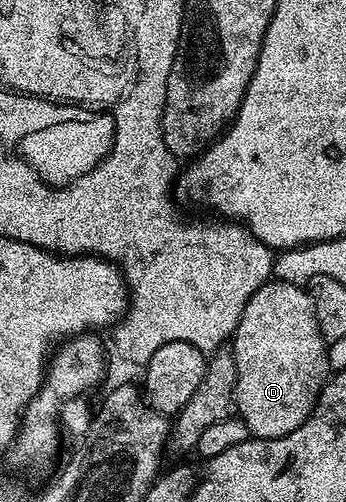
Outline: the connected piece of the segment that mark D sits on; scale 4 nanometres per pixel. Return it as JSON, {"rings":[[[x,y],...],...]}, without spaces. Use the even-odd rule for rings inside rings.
{"rings":[[[268,280],[264,286],[257,288],[257,292],[253,292],[253,296],[249,296],[233,335],[233,353],[237,366],[237,414],[245,420],[252,436],[280,438],[297,429],[315,411],[323,383],[329,377],[327,347],[328,343],[321,336],[321,328],[317,328],[317,312],[313,312],[311,295],[302,285]]]}

